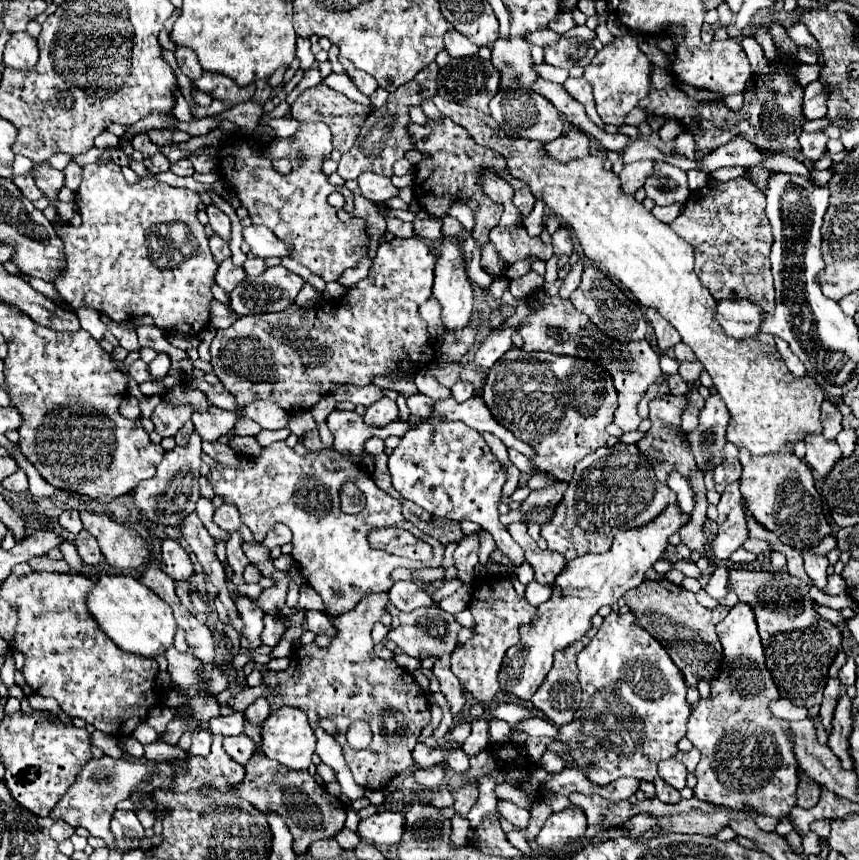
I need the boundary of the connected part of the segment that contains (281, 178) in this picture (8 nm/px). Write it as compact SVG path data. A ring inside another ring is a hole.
M322 122L300 124L294 136L294 142L272 138L266 144L258 144L256 138L250 136L228 138L220 150L218 162L222 176L230 182L230 188L248 210L252 224L268 226L282 242L294 246L290 258L306 266L324 282L334 282L346 268L354 266L362 256L368 254L366 222L362 218L350 218L348 222L342 222L338 218L338 210L326 200L330 192L340 192L346 198L344 210L354 210L352 192L344 186L332 186L320 170L324 156L332 150L330 128ZM274 158L288 158L292 162L290 174L280 174L272 166Z

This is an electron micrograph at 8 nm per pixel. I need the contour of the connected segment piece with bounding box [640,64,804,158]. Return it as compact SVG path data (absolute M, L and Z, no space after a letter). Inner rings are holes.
M780 64L768 76L752 76L744 92L744 108L732 112L724 100L708 90L698 90L690 84L680 82L672 72L654 68L652 70L652 88L650 96L640 102L640 108L646 108L648 114L658 114L666 118L678 118L696 138L696 158L712 152L714 148L726 144L738 132L752 142L758 150L768 152L786 152L794 156L798 152L798 136L802 132L802 88L790 78L790 66Z

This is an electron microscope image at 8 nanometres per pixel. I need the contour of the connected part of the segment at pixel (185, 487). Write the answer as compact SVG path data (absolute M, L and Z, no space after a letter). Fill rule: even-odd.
M192 434L186 446L176 446L174 450L168 450L158 466L156 476L142 480L134 488L134 500L136 506L148 516L148 520L164 526L178 526L182 518L192 514L196 508L196 500L200 498L200 464L202 464L202 448L200 448L200 436Z

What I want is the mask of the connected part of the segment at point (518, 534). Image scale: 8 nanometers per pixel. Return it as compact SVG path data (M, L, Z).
M514 522L508 526L510 536L518 542L518 546L522 546L522 550L526 552L526 560L532 564L534 568L534 580L538 584L544 586L552 586L554 578L564 570L566 566L566 558L562 558L562 554L554 552L554 550L542 550L536 540L532 540L526 532L526 524L522 522Z

